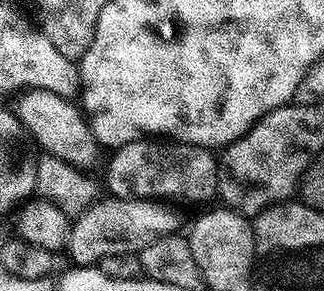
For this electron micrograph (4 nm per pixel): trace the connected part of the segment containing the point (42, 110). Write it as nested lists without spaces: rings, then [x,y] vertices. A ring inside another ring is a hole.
[[[28,88],[19,98],[21,98],[19,109],[17,108],[19,121],[27,130],[30,140],[44,154],[65,159],[65,163],[75,165],[84,171],[92,168],[90,165],[98,159],[101,149],[91,133],[90,124],[85,120],[82,108],[74,100],[54,94],[52,91],[33,88]]]

